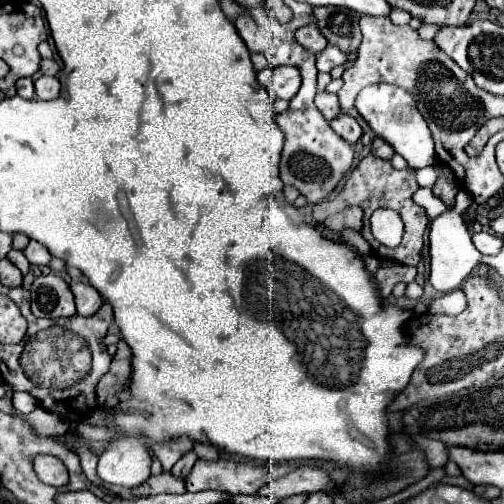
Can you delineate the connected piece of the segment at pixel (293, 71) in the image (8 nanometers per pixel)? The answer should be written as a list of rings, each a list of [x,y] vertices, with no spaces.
[[[277,66],[273,68],[273,82],[269,86],[269,92],[277,98],[291,100],[301,86],[299,70],[293,66]]]

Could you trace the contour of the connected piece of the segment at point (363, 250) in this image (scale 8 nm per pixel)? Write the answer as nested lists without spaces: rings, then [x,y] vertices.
[[[343,230],[343,232],[341,232],[341,240],[343,240],[345,244],[353,246],[353,248],[359,252],[359,256],[363,256],[363,258],[371,254],[371,246],[365,242],[365,238],[363,238],[357,230]]]

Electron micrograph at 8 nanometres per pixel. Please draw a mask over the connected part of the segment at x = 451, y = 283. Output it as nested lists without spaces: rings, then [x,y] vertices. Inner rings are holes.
[[[464,188],[459,189],[456,200],[457,203],[453,209],[439,214],[430,224],[430,277],[435,277],[435,290],[441,294],[447,294],[451,290],[461,288],[461,284],[473,272],[473,268],[483,262],[483,254],[473,246],[471,236],[469,236],[467,226],[465,226],[462,218],[462,213],[467,210],[473,200]]]

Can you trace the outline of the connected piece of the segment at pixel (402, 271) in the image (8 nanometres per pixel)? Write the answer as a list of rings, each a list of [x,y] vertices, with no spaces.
[[[379,268],[375,274],[375,280],[379,282],[381,288],[381,296],[389,298],[391,290],[397,282],[413,282],[415,280],[417,270],[415,268]]]

